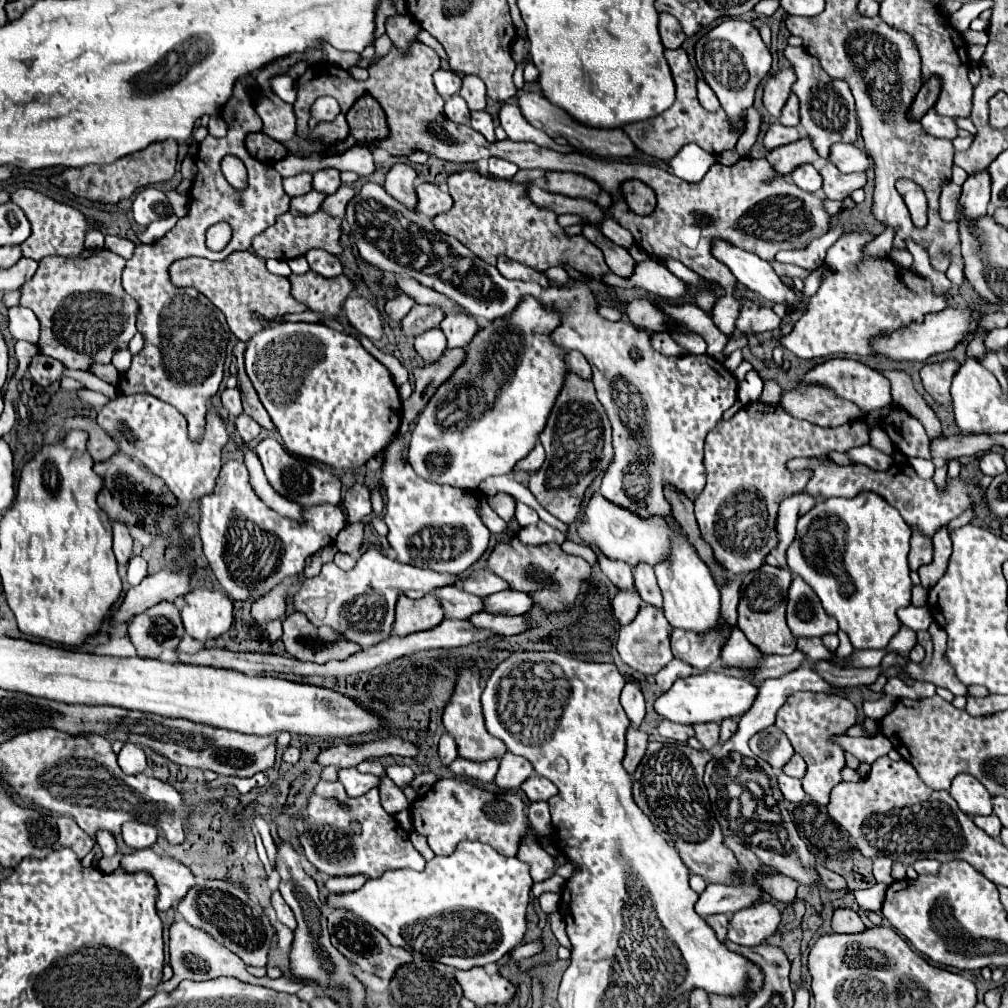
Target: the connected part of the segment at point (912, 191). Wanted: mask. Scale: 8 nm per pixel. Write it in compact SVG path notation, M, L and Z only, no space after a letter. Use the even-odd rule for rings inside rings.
M911 180L911 186L901 186L903 188L903 198L905 198L905 204L911 212L911 220L917 228L923 228L927 224L927 196L925 192L921 190L919 184L915 184Z

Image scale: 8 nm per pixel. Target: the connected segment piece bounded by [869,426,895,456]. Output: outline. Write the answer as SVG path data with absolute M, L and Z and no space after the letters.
M874 426L871 429L869 444L889 456L892 456L895 451L890 438L879 426Z

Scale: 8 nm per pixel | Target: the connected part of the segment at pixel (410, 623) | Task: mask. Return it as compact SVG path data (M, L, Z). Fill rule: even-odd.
M427 594L421 600L411 600L401 596L397 602L397 614L393 622L395 636L409 636L413 632L431 630L445 618L439 598L435 594Z

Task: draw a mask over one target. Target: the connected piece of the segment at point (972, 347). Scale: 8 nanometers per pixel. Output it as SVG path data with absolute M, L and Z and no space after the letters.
M977 332L977 334L971 338L971 342L967 344L967 354L969 354L969 356L973 356L977 362L981 362L981 360L985 358L987 348L985 348L985 344L983 344L983 340L981 340L981 334L979 334L979 332Z

